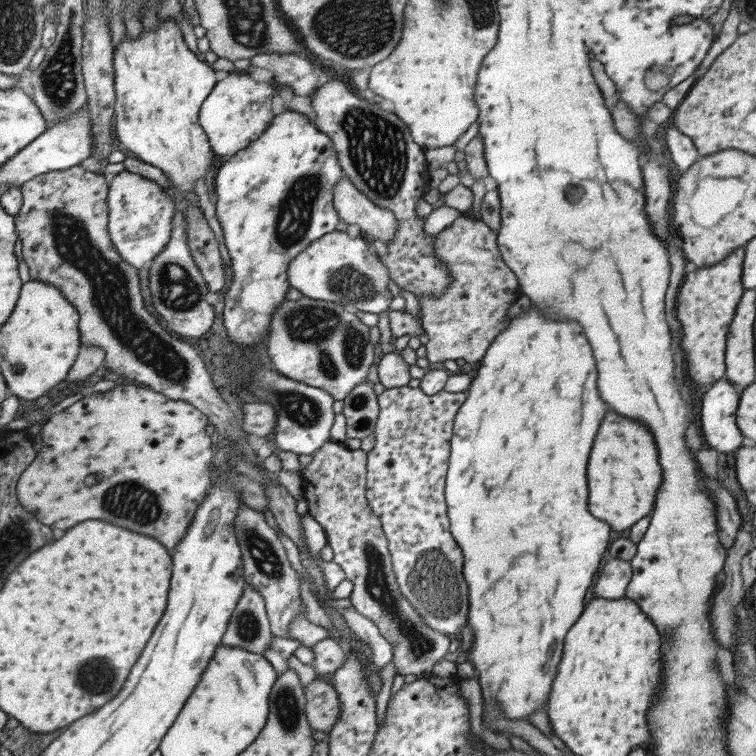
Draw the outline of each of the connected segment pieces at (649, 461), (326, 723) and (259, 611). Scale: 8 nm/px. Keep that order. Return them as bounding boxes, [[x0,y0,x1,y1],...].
[[587,412,661,531],[304,677,338,734],[220,583,272,655]]

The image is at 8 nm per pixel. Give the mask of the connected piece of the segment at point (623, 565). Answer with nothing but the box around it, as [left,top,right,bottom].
[593,559,631,600]

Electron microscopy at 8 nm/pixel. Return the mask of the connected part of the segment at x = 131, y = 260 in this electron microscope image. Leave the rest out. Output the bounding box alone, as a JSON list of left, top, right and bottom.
[107,169,173,269]

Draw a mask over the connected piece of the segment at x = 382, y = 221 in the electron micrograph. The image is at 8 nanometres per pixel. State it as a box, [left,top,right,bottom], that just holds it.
[332,176,397,244]

